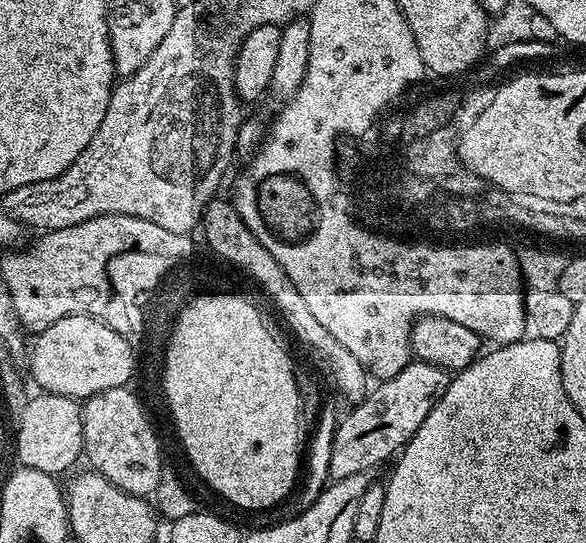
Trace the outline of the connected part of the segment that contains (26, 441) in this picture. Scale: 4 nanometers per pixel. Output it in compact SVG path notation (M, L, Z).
M38 393L25 402L19 412L20 423L16 435L16 453L19 464L38 469L50 476L70 468L83 454L84 434L82 433L81 404L75 399L62 395Z

